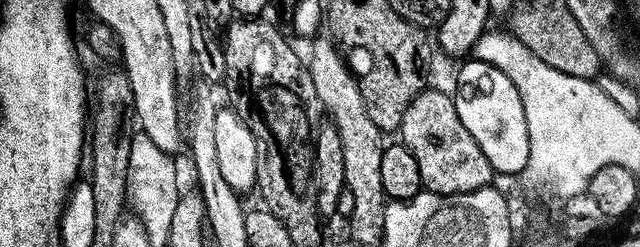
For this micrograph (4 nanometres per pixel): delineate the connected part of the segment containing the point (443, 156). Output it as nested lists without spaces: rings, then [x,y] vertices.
[[[425,87],[410,103],[398,130],[402,143],[418,162],[420,184],[429,193],[454,195],[492,185],[494,170],[490,159],[482,155],[482,147],[474,143],[474,135],[466,131],[462,119],[458,119],[455,100],[440,89]]]

